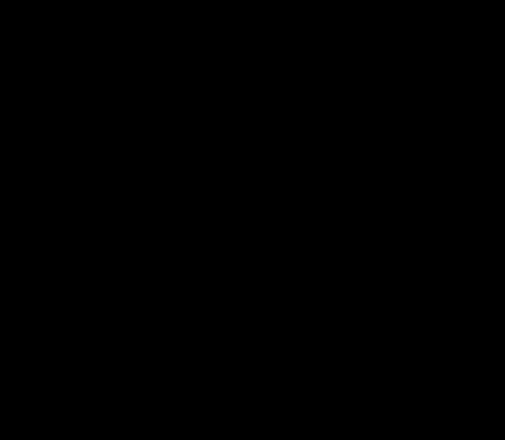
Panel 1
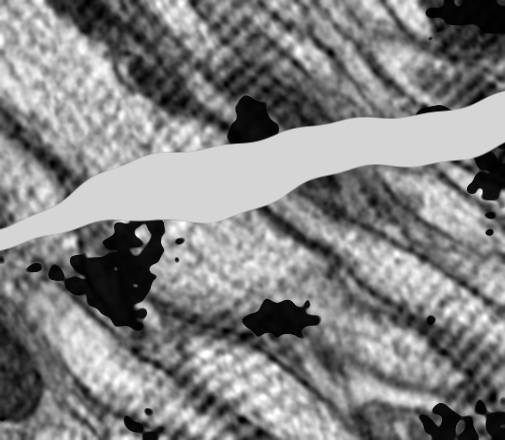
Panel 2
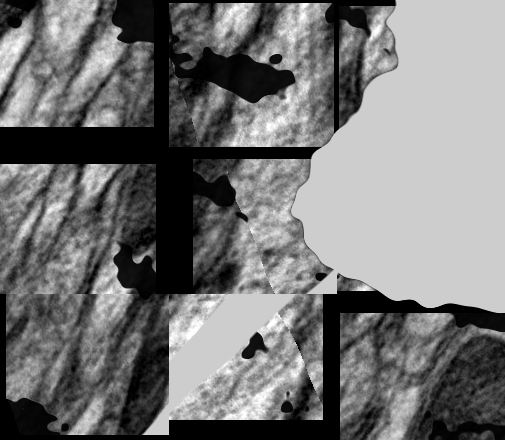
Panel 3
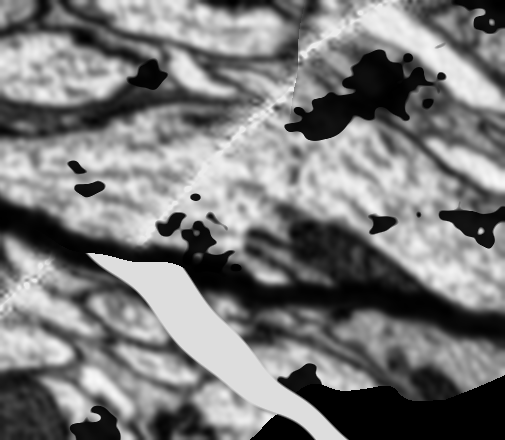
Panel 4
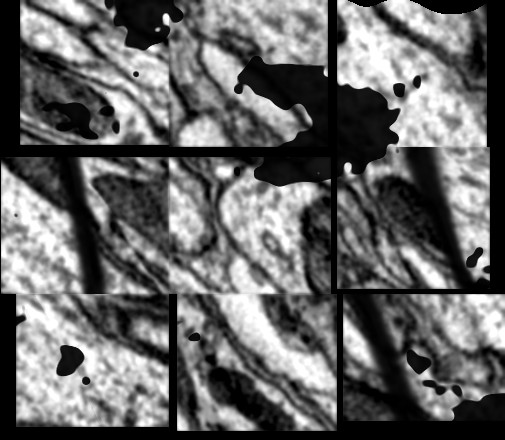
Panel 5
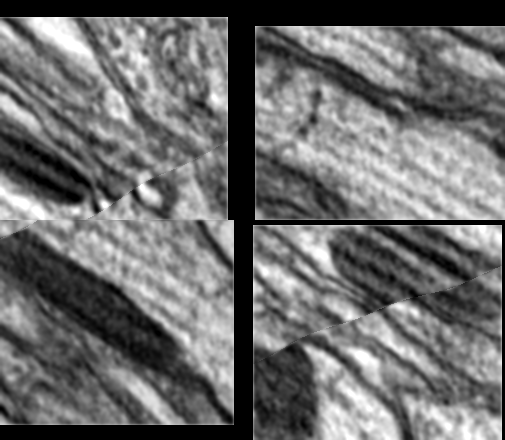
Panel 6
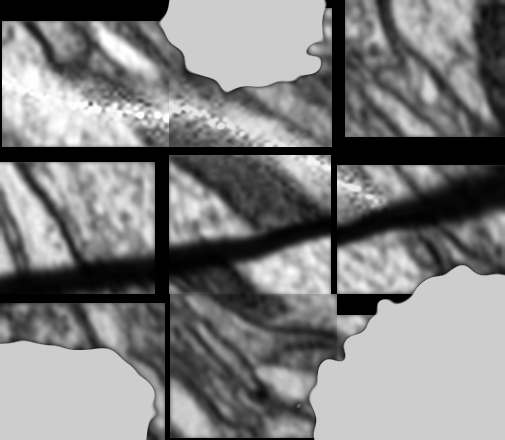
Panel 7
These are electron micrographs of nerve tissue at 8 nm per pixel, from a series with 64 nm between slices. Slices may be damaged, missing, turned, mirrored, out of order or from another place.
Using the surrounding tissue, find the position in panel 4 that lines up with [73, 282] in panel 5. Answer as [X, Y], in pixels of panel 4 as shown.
[314, 150]

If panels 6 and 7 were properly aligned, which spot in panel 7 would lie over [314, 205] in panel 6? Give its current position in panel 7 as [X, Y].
[441, 248]

